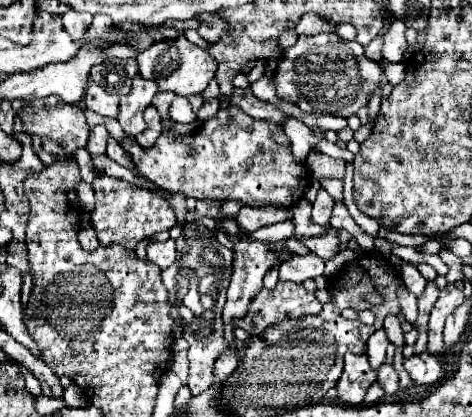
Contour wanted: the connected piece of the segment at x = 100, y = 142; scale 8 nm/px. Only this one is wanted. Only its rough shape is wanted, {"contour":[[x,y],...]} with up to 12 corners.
{"contour":[[93,127],[87,143],[89,155],[103,155],[107,147],[107,129]]}

